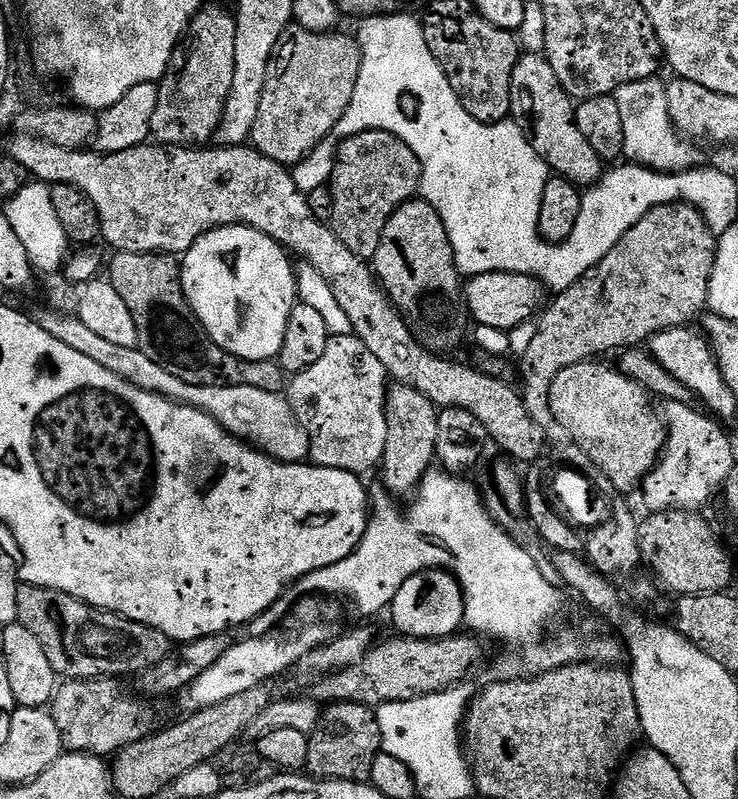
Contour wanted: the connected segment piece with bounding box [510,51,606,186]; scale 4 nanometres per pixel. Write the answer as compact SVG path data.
M525 51L514 66L514 74L510 78L510 116L514 123L528 135L528 140L534 146L538 155L546 161L549 169L557 176L564 176L571 184L577 186L595 185L606 171L605 161L601 160L582 130L578 130L576 121L576 104L568 92L558 82L558 74L554 74L554 66L550 66L548 57L539 51Z

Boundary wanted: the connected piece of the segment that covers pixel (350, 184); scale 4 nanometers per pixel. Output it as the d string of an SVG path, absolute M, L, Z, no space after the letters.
M370 130L339 141L330 187L334 198L330 227L358 258L371 262L378 242L382 242L382 230L390 222L390 214L420 191L420 163L402 138L382 130Z

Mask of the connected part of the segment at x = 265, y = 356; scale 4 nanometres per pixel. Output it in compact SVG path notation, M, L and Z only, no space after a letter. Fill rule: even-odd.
M244 224L216 228L200 236L198 242L183 253L180 281L193 314L208 331L208 339L243 360L276 360L286 338L286 322L290 322L292 307L298 302L296 273L291 262L289 253L277 240Z

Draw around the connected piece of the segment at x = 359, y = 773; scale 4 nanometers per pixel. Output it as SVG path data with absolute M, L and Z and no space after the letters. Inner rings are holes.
M332 702L321 711L318 726L308 741L307 775L317 780L371 781L374 758L382 751L376 712L366 704Z

